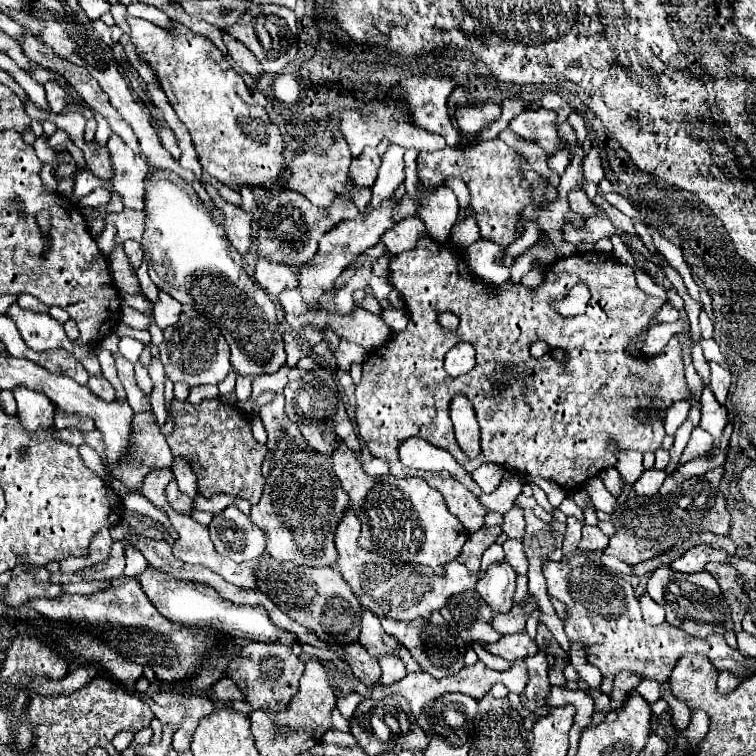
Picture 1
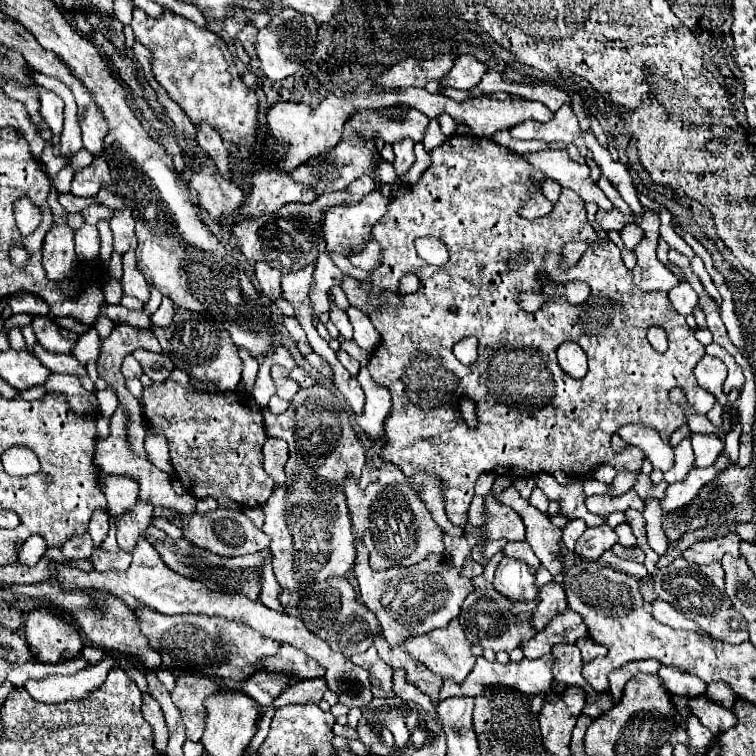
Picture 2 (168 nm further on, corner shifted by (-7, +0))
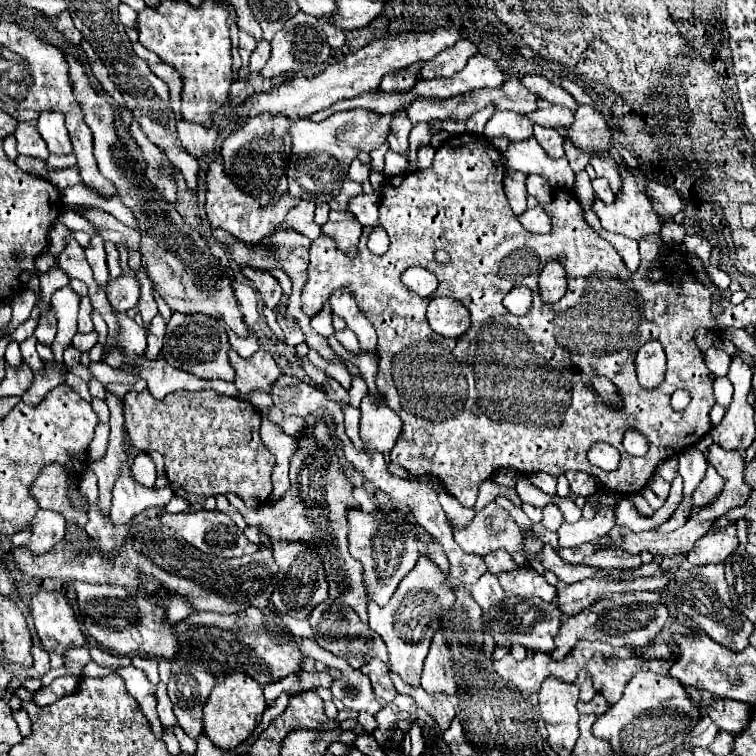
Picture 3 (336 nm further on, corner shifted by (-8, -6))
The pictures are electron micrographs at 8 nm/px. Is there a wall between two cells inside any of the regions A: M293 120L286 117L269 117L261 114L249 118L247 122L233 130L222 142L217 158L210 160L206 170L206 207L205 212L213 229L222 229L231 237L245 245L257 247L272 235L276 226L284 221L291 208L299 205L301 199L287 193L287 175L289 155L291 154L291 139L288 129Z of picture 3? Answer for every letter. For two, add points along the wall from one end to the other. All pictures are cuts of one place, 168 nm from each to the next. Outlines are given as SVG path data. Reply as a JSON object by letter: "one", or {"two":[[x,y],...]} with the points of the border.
{"A":{"two":[[219,157],[227,177],[252,196],[261,208],[265,208],[286,193]]}}

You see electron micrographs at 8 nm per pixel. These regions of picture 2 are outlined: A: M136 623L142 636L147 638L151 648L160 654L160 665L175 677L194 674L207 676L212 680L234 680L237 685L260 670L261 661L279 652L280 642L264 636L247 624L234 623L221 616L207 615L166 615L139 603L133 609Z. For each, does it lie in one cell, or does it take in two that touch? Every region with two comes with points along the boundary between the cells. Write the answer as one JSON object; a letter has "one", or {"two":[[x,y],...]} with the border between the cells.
{"A":"one"}

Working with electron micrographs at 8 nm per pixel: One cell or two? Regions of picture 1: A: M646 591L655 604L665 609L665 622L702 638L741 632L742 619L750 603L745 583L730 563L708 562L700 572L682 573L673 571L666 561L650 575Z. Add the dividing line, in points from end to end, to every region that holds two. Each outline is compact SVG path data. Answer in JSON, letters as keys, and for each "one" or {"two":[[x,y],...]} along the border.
{"A":{"two":[[705,568],[713,577],[719,586],[721,594],[729,604],[733,630]]}}

